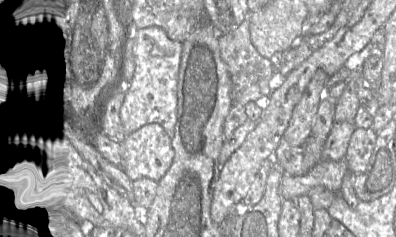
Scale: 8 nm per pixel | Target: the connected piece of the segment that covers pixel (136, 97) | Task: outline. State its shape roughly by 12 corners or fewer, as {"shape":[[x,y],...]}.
{"shape":[[160,27],[124,29],[117,92],[125,135],[172,137],[182,43]]}

